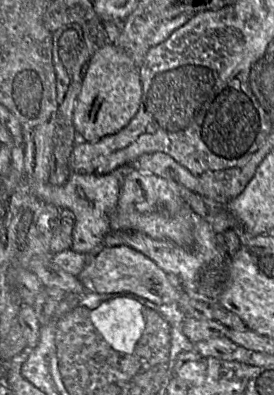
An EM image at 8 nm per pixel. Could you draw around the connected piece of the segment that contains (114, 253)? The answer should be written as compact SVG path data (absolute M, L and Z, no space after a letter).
M124 245L102 246L86 265L93 291L99 294L125 294L150 300L158 305L177 304L187 317L213 319L213 305L188 296L178 280L164 272L153 260L138 250Z

